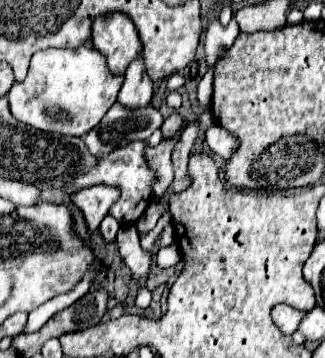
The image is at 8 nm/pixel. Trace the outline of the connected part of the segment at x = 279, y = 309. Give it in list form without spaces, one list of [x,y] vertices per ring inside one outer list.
[[[276,304],[272,308],[272,320],[282,334],[292,334],[298,328],[298,322],[302,320],[302,316],[304,316],[304,312],[294,310],[286,304]]]

